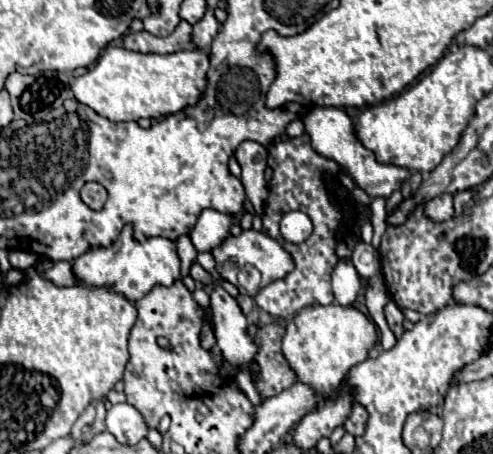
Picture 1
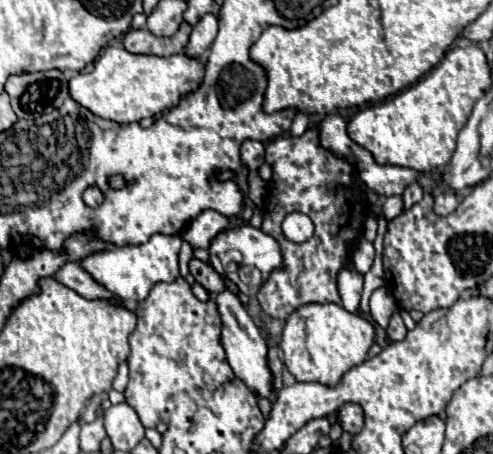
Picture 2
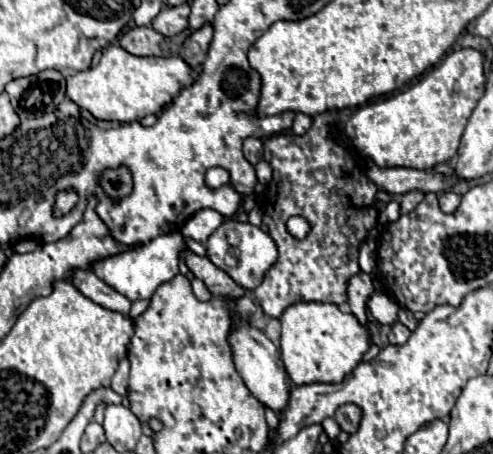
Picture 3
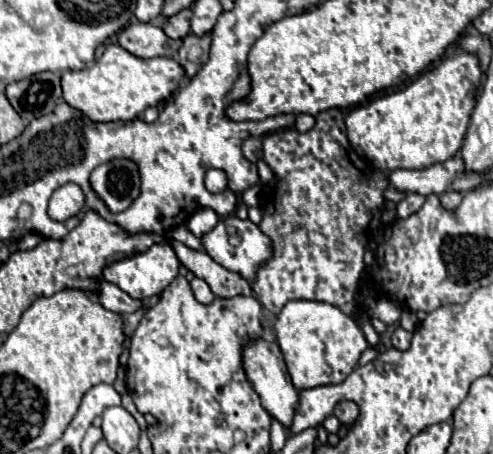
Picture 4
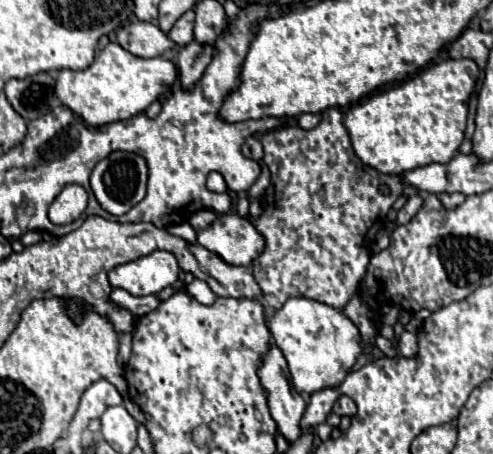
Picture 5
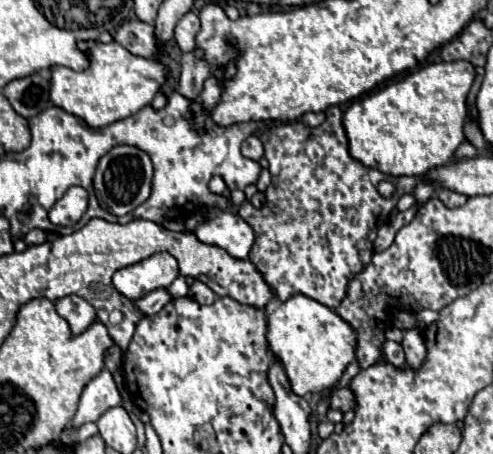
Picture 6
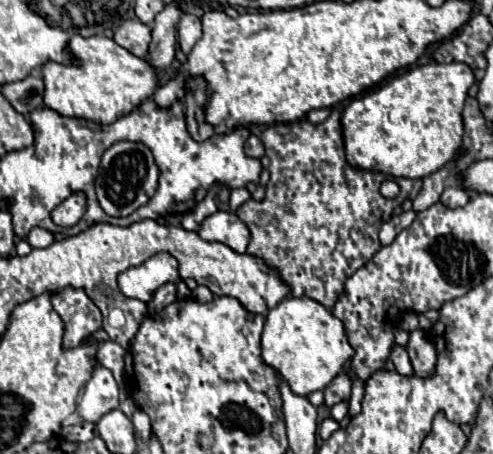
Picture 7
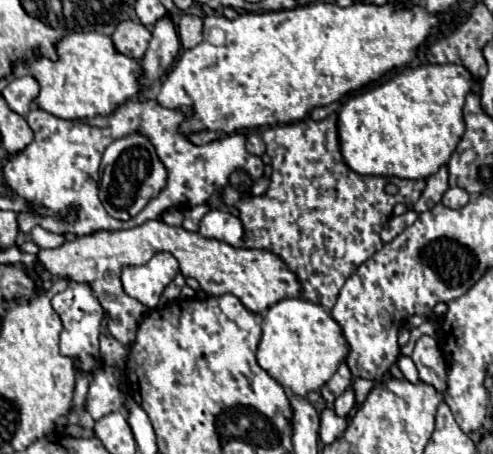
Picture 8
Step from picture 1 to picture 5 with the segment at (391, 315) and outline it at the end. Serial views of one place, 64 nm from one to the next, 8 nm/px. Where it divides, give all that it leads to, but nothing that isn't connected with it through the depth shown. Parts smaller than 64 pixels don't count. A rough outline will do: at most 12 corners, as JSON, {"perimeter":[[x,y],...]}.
{"perimeter":[[400,330],[396,342],[400,354],[416,356],[418,336]]}

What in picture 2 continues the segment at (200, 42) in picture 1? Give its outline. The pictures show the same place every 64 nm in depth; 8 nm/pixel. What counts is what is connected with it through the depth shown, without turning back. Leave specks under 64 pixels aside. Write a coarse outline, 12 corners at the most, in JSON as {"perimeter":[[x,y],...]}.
{"perimeter":[[206,14],[190,34],[186,54],[200,58],[218,32],[214,14]]}

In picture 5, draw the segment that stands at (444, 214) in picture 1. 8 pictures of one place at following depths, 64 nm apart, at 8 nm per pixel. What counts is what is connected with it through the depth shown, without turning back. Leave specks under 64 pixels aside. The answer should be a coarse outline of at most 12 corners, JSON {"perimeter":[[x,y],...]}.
{"perimeter":[[440,194],[444,208],[456,208],[466,200],[464,194]]}

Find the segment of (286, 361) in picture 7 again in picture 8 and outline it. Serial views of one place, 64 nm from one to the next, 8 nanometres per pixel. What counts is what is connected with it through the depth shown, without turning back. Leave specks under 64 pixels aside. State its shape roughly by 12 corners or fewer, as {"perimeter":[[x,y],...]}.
{"perimeter":[[286,298],[262,318],[256,360],[300,398],[348,346],[320,304]]}

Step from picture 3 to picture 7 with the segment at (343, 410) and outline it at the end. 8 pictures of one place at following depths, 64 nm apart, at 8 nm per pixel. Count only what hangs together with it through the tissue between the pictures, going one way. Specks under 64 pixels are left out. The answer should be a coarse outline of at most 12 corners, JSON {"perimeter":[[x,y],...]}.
{"perimeter":[[340,372],[324,388],[324,404],[350,398],[352,378]]}

